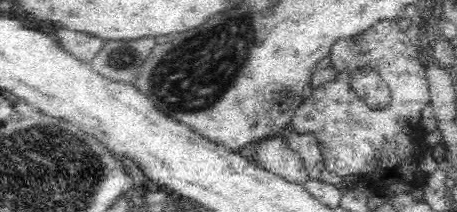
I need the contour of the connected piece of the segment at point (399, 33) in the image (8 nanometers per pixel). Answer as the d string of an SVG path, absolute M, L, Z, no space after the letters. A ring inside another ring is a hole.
M396 19L384 20L379 24L374 24L364 33L364 41L357 46L351 45L348 39L339 39L332 48L332 64L340 72L340 75L333 81L316 88L310 98L304 102L295 111L295 118L291 120L294 132L307 133L311 132L319 139L319 144L323 149L325 157L325 167L329 172L337 176L347 176L350 174L364 174L370 177L375 187L379 188L382 195L385 194L387 187L394 182L402 182L411 187L421 187L425 175L419 171L419 163L424 154L424 147L421 146L421 138L417 138L415 132L421 134L419 128L420 114L426 105L430 105L430 91L425 77L424 67L421 66L418 58L418 50L406 32L399 29ZM359 50L366 51L366 55L356 57ZM369 63L373 69L379 71L383 81L387 84L388 90L391 91L391 106L383 111L369 109L351 89L348 84L348 75L358 67Z

